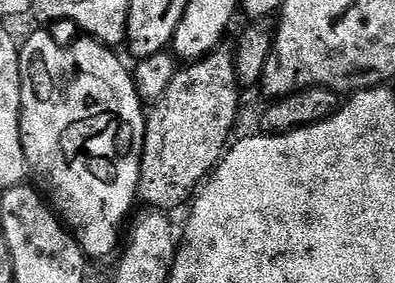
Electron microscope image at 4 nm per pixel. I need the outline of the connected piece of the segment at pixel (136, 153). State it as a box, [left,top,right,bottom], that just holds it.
[20,33,148,259]

